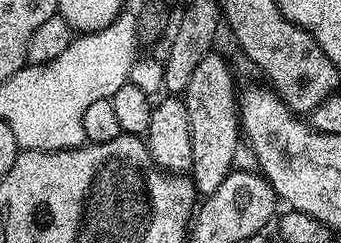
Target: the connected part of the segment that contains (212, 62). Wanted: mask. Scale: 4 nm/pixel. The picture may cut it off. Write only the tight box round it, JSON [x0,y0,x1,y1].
[182,51,242,195]

